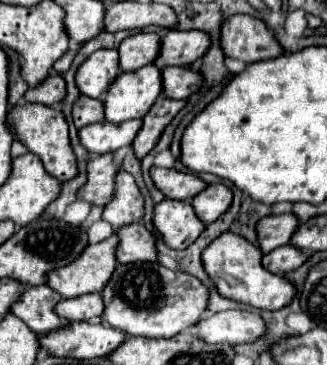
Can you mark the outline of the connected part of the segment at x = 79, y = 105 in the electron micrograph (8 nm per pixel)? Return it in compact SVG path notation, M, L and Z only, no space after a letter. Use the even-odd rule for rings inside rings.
M80 96L72 108L72 116L74 116L76 128L84 128L84 126L94 124L94 122L106 122L104 102L88 98L88 96Z

